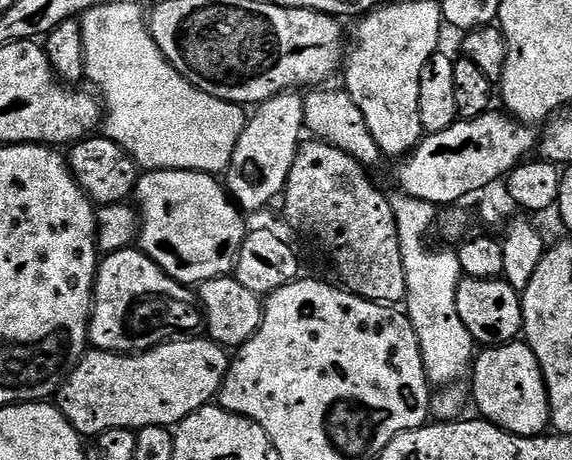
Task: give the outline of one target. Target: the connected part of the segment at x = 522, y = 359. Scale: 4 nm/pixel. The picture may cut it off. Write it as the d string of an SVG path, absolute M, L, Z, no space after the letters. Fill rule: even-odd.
M516 339L510 341L507 345L497 345L494 347L487 347L482 350L474 358L473 361L473 374L475 373L475 378L472 379L471 385L475 388L475 405L480 409L482 416L486 420L492 421L497 427L501 427L505 431L509 431L513 435L521 435L522 437L538 437L540 435L546 434L548 432L549 426L551 425L551 404L547 398L547 384L543 378L543 372L541 367L537 363L537 355L533 355L533 351L524 343L522 340Z

